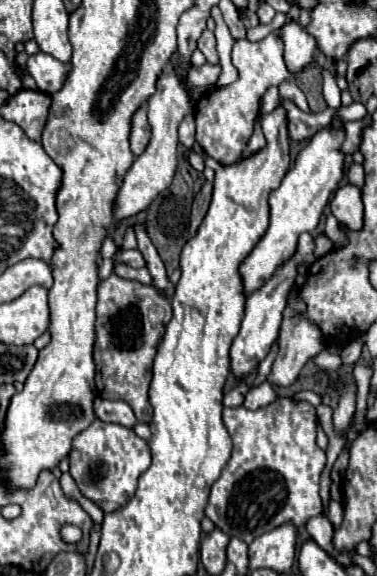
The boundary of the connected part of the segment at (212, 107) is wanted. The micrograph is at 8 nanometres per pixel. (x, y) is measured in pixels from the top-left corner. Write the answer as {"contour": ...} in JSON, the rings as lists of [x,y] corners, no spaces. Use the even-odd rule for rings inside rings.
{"contour":[[[277,31],[257,43],[251,43],[247,39],[235,41],[233,65],[239,65],[239,79],[227,87],[215,87],[195,103],[197,143],[209,157],[227,165],[235,163],[247,147],[247,139],[251,137],[255,119],[259,117],[261,97],[265,95],[265,91],[271,85],[279,85],[281,81],[291,77],[283,61],[283,43],[277,37]]]}

